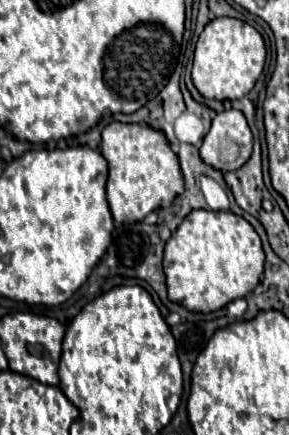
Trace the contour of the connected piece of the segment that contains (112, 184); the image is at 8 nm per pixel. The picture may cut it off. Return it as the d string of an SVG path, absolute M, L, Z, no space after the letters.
M110 122L102 130L102 156L108 160L110 176L106 184L108 204L114 220L140 222L156 208L168 208L176 196L184 192L184 178L178 156L172 152L162 130L146 124Z

